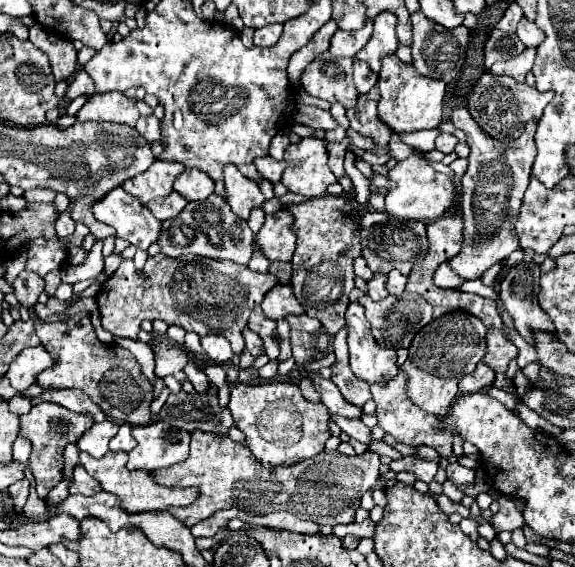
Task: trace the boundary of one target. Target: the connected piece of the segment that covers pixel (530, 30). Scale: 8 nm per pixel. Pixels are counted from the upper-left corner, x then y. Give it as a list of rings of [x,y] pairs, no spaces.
[[[521,19],[519,25],[517,25],[517,37],[523,41],[525,47],[539,47],[543,43],[545,33],[535,23]]]

